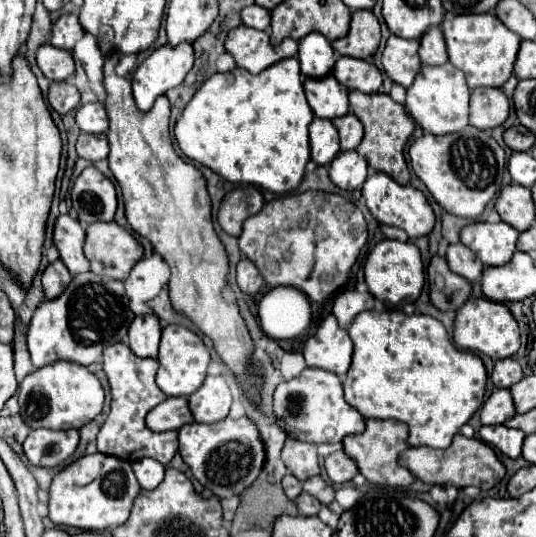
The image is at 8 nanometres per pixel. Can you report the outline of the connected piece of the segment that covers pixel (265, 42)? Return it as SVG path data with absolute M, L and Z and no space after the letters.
M239 25L237 29L229 31L225 49L233 53L235 63L249 73L261 73L263 69L271 67L273 63L295 57L297 55L297 41L285 39L281 45L273 47L269 43L269 35L265 31L257 31L245 25Z

